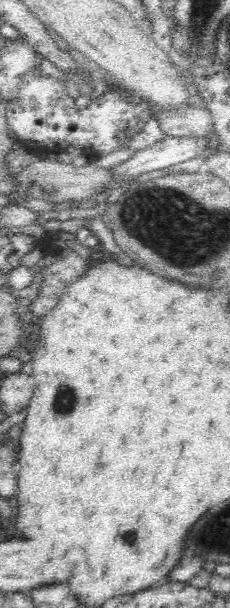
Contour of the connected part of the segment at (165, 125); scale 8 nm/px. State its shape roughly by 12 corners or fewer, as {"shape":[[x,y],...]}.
{"shape":[[206,107],[157,110],[168,137],[203,137],[213,126]]}

